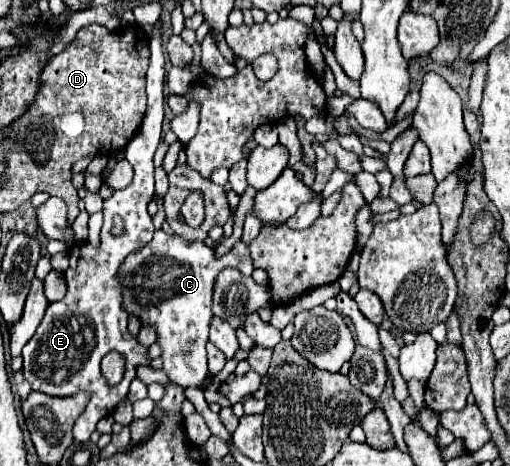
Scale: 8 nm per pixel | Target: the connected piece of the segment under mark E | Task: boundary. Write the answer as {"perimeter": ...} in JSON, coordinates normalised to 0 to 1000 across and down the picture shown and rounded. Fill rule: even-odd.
{"perimeter":[[[314,49],[302,54],[290,97],[294,97],[294,139],[286,161],[290,230],[286,230],[275,285],[247,315],[247,341],[263,358],[263,384],[247,406],[224,410],[220,423],[204,431],[204,483],[196,496],[196,526],[184,530],[173,517],[161,517],[133,539],[137,573],[125,582],[133,624],[125,642],[94,655],[90,676],[82,693],[75,697],[67,723],[43,749],[43,770],[47,770],[43,800],[51,818],[63,826],[63,839],[82,839],[106,852],[129,852],[153,839],[176,843],[173,873],[161,882],[161,891],[149,899],[141,916],[149,946],[173,946],[180,925],[188,921],[188,908],[200,895],[216,891],[227,878],[227,869],[251,848],[251,830],[259,813],[267,809],[267,788],[298,779],[298,770],[290,766],[290,745],[275,740],[271,727],[251,715],[251,702],[247,702],[251,672],[239,659],[239,620],[231,599],[231,577],[243,564],[243,556],[255,543],[286,530],[298,517],[306,496],[298,483],[298,466],[286,453],[286,440],[302,423],[298,337],[314,307],[314,290],[318,290],[314,281],[318,281],[318,255],[322,255],[318,187],[325,165],[325,144],[322,144],[325,131],[322,131],[322,109],[314,92]],[[224,461],[235,461],[243,470],[247,500],[239,509],[216,504]],[[212,753],[235,753],[247,766],[247,800],[231,826],[212,826],[200,800],[176,805],[176,796],[196,796],[196,775]]]}

